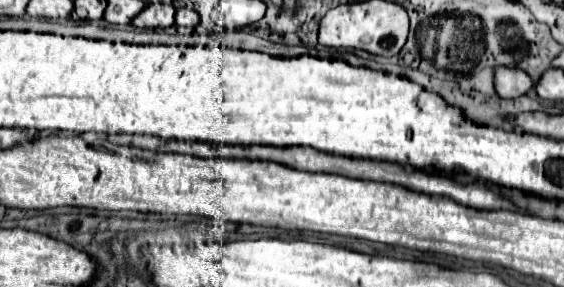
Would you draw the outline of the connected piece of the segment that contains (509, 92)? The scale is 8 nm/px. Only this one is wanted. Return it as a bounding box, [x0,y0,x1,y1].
[493,66,531,98]

